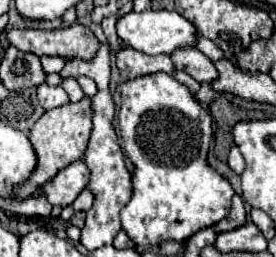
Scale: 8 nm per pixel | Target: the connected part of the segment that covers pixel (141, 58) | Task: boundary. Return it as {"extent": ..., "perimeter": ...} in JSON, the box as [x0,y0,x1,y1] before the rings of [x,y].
{"extent":[116,47,200,93],"perimeter":[[[124,47],[116,55],[116,65],[118,65],[122,77],[128,79],[128,81],[136,79],[136,77],[142,77],[142,75],[164,71],[164,73],[172,75],[176,81],[184,83],[192,93],[196,93],[200,89],[200,83],[196,79],[192,79],[188,73],[176,69],[170,55],[166,55],[166,53],[146,55],[146,53],[140,53],[140,51],[132,49],[132,47]]]}

